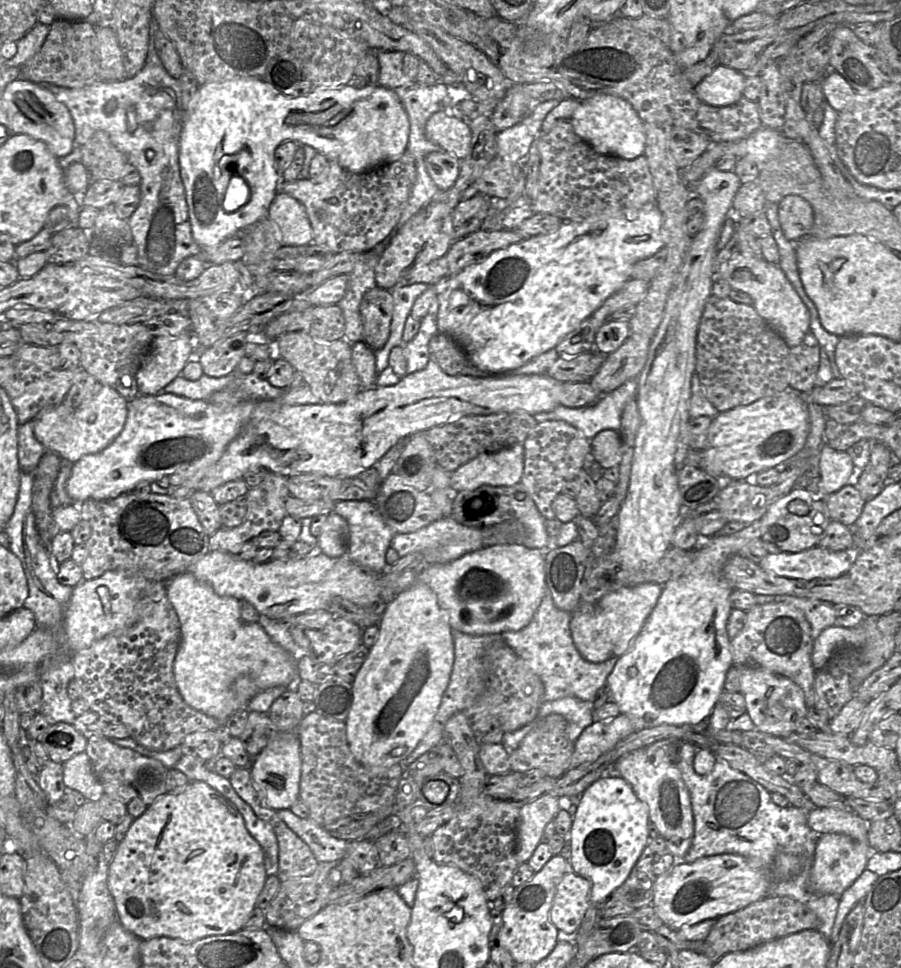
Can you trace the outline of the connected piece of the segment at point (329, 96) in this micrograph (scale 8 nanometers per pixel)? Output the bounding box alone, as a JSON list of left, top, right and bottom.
[179,77,410,256]

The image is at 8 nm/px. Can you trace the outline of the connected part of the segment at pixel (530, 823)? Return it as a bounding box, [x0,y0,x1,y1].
[515,793,560,863]

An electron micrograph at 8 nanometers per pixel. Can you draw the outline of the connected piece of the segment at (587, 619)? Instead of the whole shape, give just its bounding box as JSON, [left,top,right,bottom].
[570,582,662,663]

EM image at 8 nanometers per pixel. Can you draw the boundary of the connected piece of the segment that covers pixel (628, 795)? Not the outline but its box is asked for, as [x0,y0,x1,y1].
[569,776,649,947]

